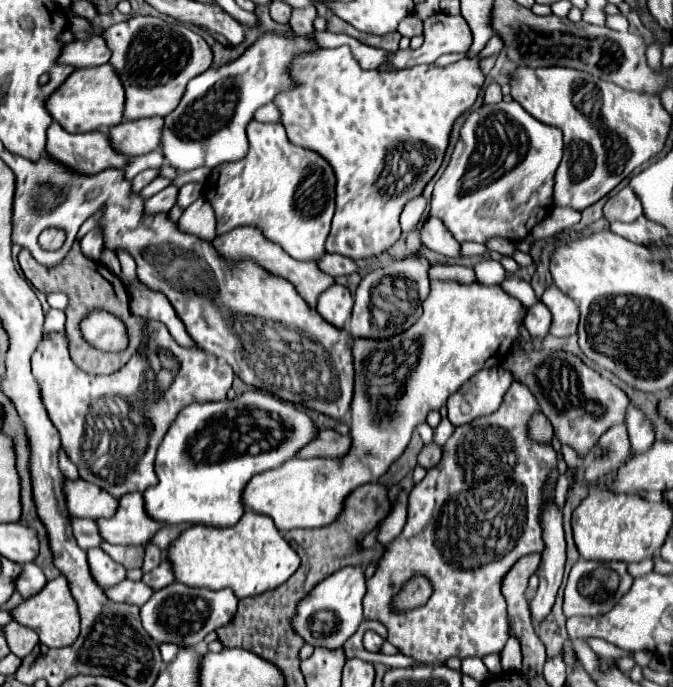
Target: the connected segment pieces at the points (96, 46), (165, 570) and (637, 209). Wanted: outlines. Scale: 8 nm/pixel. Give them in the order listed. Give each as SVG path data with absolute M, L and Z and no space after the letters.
M93 36L93 38L69 42L63 48L61 62L71 64L75 68L87 68L87 66L107 64L109 58L111 58L111 50L107 48L107 42L101 36Z
M165 558L163 564L159 564L159 568L155 568L155 572L149 572L143 576L143 582L147 586L151 586L153 590L161 590L165 586L169 586L171 582L175 582L175 574L171 568L171 562Z
M627 186L621 192L617 192L613 198L607 200L603 212L605 212L605 218L609 222L615 222L615 220L633 222L633 220L637 220L643 214L643 208L641 208L641 200Z

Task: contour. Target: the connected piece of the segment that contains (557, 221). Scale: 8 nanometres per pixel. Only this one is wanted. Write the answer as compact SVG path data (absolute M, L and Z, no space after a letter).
M555 208L553 212L549 212L543 222L539 222L525 239L516 242L516 248L522 252L529 253L531 246L537 242L537 240L543 240L543 238L551 238L555 236L557 232L573 226L575 222L581 220L581 212L577 210L571 210L571 208Z

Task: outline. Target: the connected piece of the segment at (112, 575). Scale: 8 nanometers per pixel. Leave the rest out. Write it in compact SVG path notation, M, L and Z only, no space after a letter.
M91 548L91 550L87 550L87 554L89 554L91 574L95 576L99 586L111 588L125 580L127 570L121 564L117 564L107 552L103 552L101 548Z

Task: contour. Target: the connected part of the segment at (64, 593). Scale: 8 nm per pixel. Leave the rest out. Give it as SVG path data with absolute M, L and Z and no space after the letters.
M59 576L55 580L51 580L43 592L23 600L23 604L19 604L13 612L13 618L35 630L41 638L43 644L47 644L49 648L65 648L65 646L71 646L77 636L79 636L79 610L77 610L77 602L69 590L69 584L67 584L67 578L65 576Z

